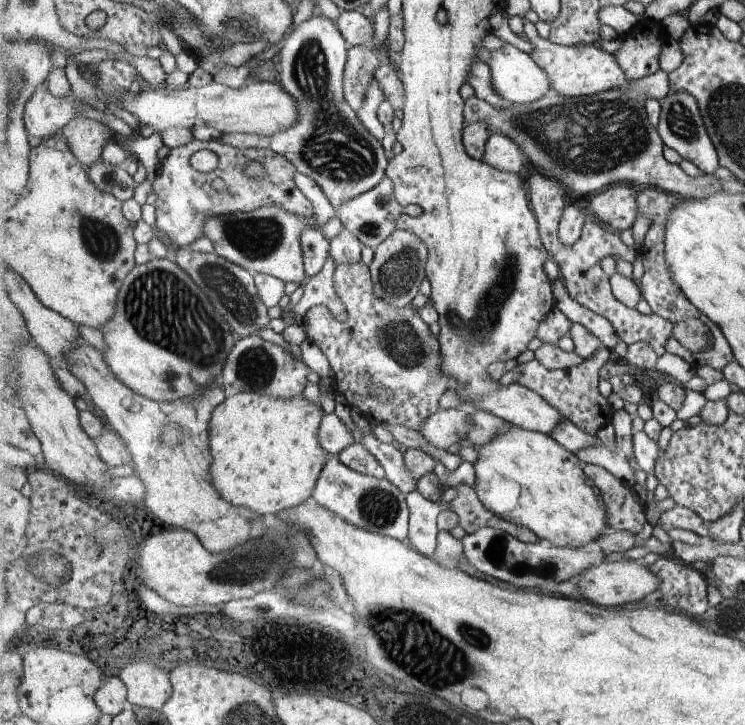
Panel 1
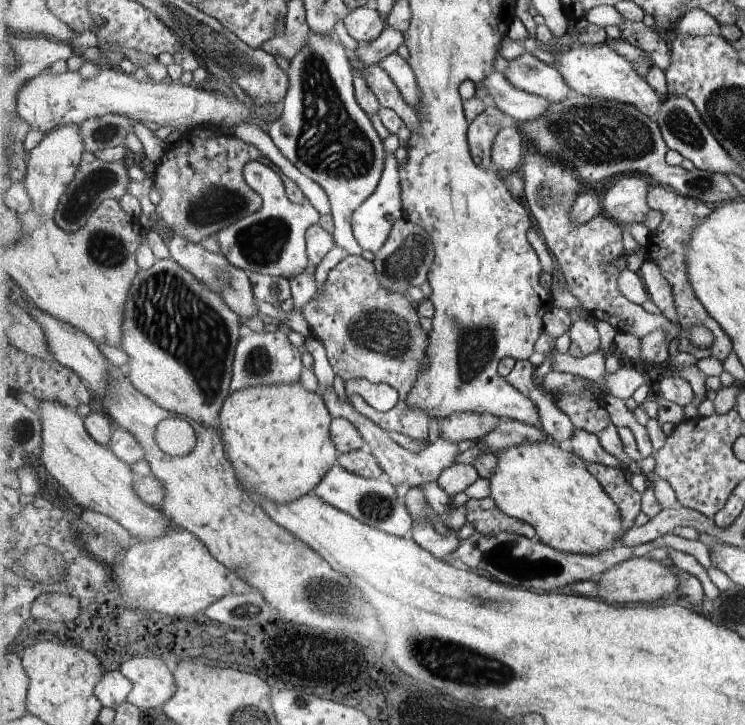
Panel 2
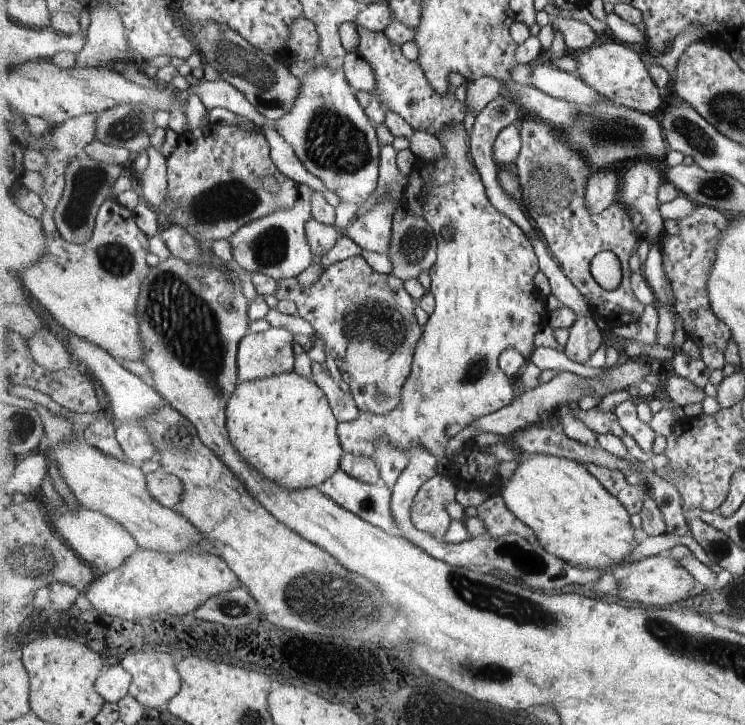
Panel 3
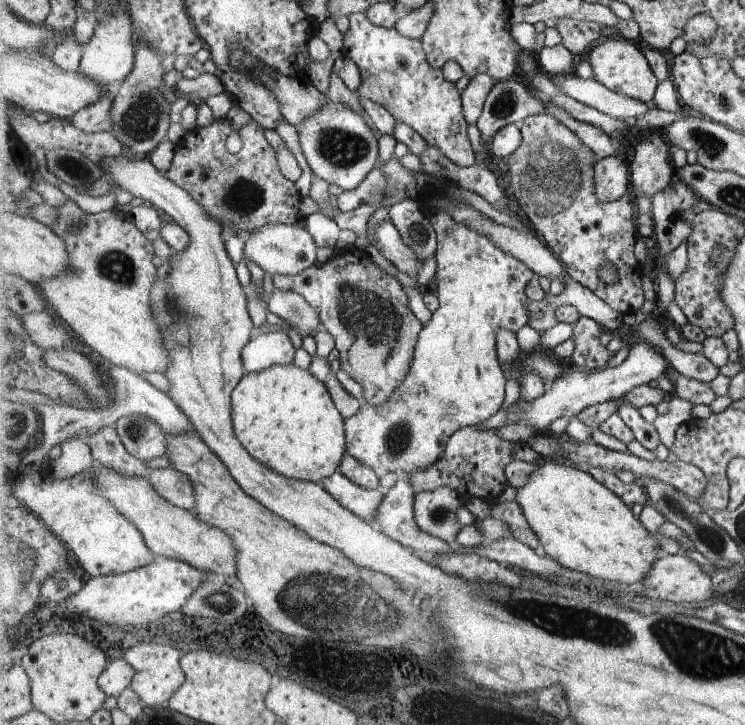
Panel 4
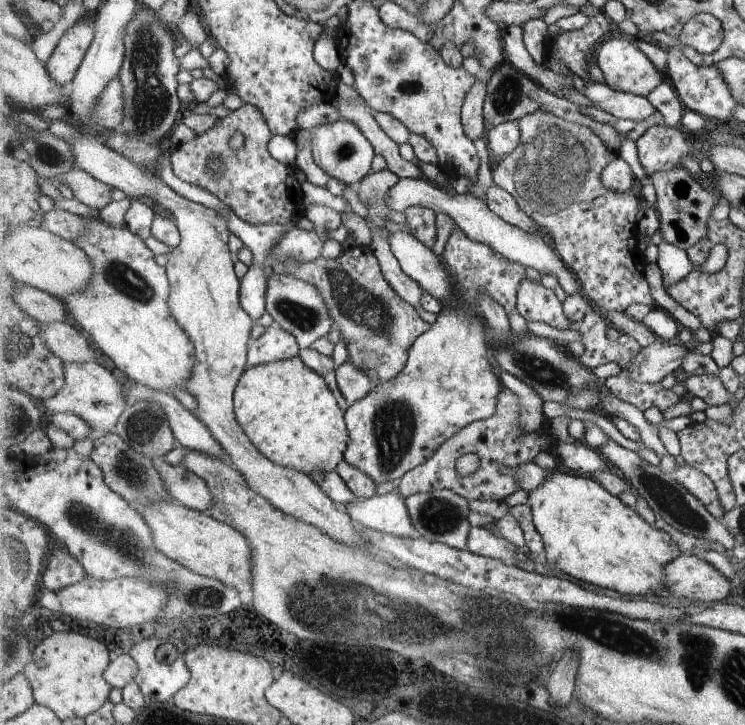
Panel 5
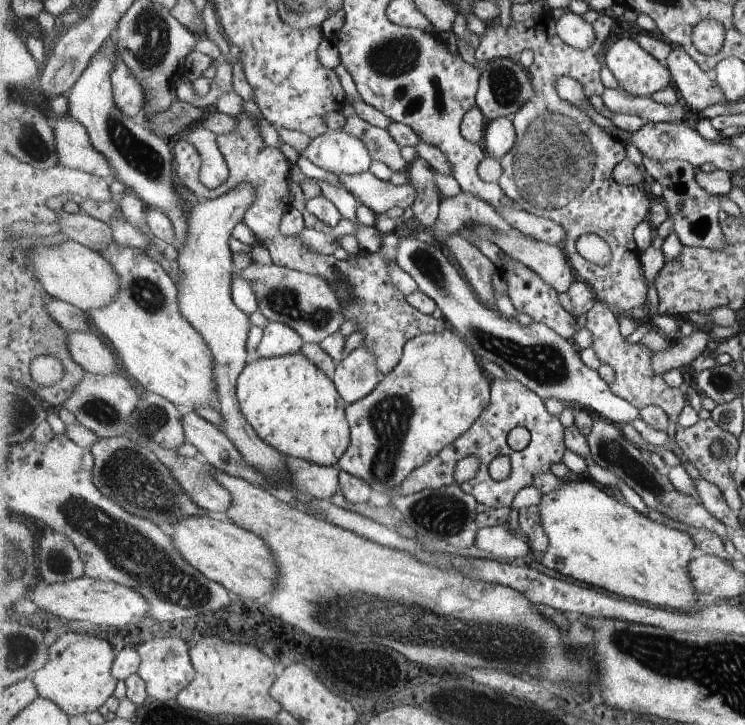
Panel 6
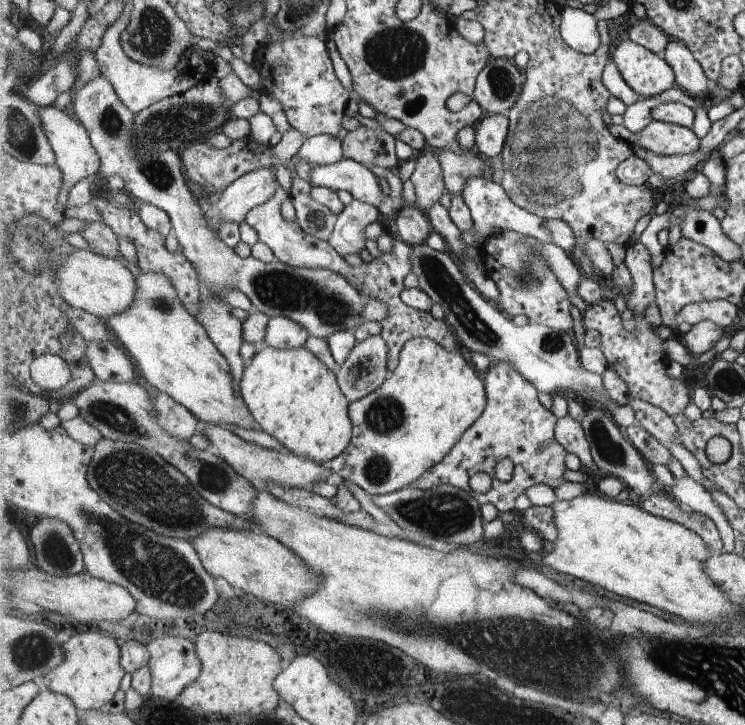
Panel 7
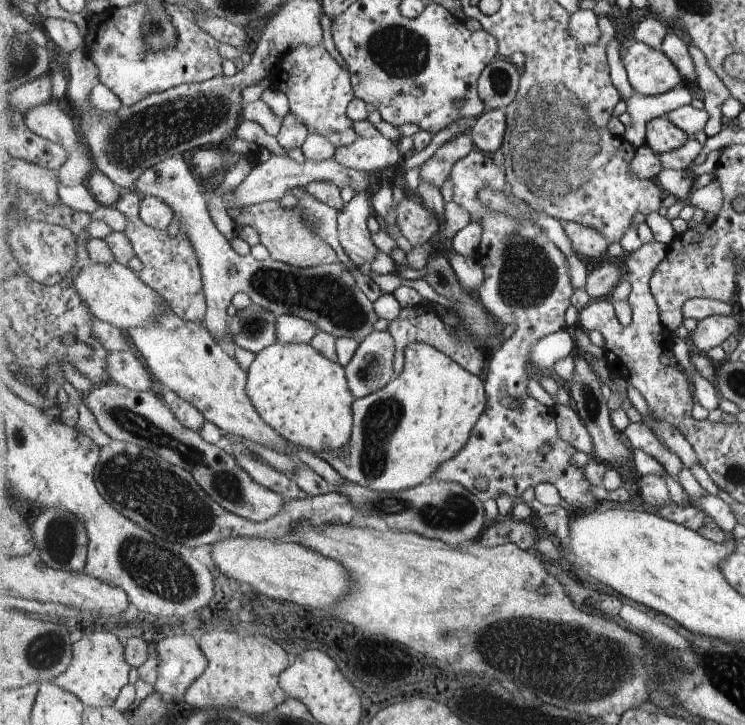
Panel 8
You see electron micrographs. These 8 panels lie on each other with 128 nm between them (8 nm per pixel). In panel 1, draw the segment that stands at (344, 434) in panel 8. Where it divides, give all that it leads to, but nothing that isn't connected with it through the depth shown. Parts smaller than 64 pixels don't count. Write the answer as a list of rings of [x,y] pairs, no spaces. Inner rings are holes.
[[[243,392],[215,408],[211,416],[212,475],[222,497],[257,514],[280,516],[312,501],[331,454],[320,439],[324,412],[303,395],[283,400],[259,392]]]

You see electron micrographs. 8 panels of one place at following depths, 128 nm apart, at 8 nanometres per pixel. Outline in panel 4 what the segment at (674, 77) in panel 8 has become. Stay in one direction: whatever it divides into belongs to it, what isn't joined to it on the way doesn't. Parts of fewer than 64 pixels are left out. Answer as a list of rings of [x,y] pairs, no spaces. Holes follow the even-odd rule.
[[[623,38],[607,39],[602,44],[599,43],[590,52],[589,63],[591,64],[594,78],[611,90],[619,91],[627,96],[651,104],[660,80],[657,80],[657,76],[653,74],[653,69],[649,66],[649,61],[645,58],[645,54],[633,42]]]

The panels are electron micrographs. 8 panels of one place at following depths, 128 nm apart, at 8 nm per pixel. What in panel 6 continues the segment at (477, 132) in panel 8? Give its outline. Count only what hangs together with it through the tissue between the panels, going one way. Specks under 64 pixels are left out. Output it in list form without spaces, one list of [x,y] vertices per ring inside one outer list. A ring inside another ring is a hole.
[[[510,117],[488,122],[484,132],[485,148],[496,159],[502,159],[516,144],[516,128]]]

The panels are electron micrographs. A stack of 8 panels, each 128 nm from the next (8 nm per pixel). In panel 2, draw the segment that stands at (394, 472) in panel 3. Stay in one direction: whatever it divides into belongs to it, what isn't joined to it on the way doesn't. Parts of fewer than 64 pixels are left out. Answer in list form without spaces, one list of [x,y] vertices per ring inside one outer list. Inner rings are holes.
[[[333,385],[325,388],[323,396],[334,418],[347,418],[355,424],[355,427],[358,427],[358,432],[362,435],[362,439],[366,440],[366,447],[372,452],[380,466],[384,469],[385,477],[396,484],[408,482],[409,486],[415,487],[421,483],[437,481],[437,478],[443,474],[443,470],[447,470],[449,466],[454,466],[457,458],[459,458],[459,454],[461,454],[457,442],[445,441],[445,438],[441,438],[440,436],[433,437],[433,443],[422,454],[416,454],[413,450],[404,448],[401,444],[395,442],[385,432],[385,429],[380,428],[375,422],[372,422],[369,418],[363,416],[361,412],[358,412],[351,401],[339,400],[339,394],[335,392]]]

